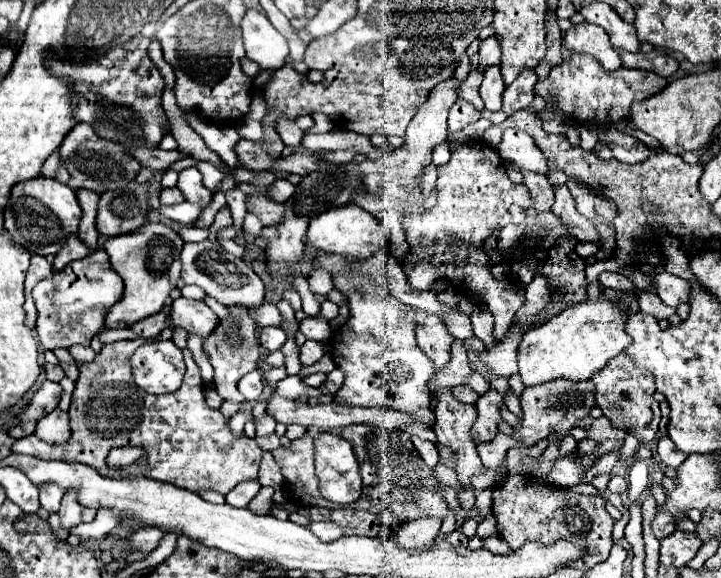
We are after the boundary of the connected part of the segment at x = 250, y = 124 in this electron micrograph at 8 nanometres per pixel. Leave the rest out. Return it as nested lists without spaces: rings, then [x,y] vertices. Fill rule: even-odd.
[[[246,119],[246,121],[240,121],[238,125],[238,133],[242,139],[252,139],[252,141],[260,141],[262,135],[264,135],[264,127],[260,121],[254,121],[254,119]]]

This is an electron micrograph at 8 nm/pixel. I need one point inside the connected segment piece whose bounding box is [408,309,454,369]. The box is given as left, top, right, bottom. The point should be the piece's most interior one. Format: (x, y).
(434, 339)

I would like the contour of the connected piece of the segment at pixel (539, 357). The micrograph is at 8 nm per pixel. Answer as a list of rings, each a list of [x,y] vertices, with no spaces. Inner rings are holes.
[[[600,293],[594,301],[582,301],[576,303],[568,309],[564,309],[562,313],[554,315],[550,321],[546,321],[546,325],[542,327],[532,327],[530,331],[524,333],[520,347],[518,347],[518,367],[520,367],[520,377],[522,383],[526,387],[530,385],[538,385],[538,383],[546,383],[552,379],[570,379],[570,381],[586,381],[592,377],[592,373],[604,369],[610,359],[614,359],[616,355],[624,353],[630,345],[632,345],[632,337],[626,333],[626,321],[630,317],[630,311],[614,299],[608,299],[604,293]]]

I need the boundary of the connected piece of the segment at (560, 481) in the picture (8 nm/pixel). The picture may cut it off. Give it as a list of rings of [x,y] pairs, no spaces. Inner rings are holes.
[[[566,457],[558,459],[548,475],[548,481],[558,487],[572,487],[578,483],[584,483],[584,473],[588,473],[588,467],[580,465],[576,459]]]

